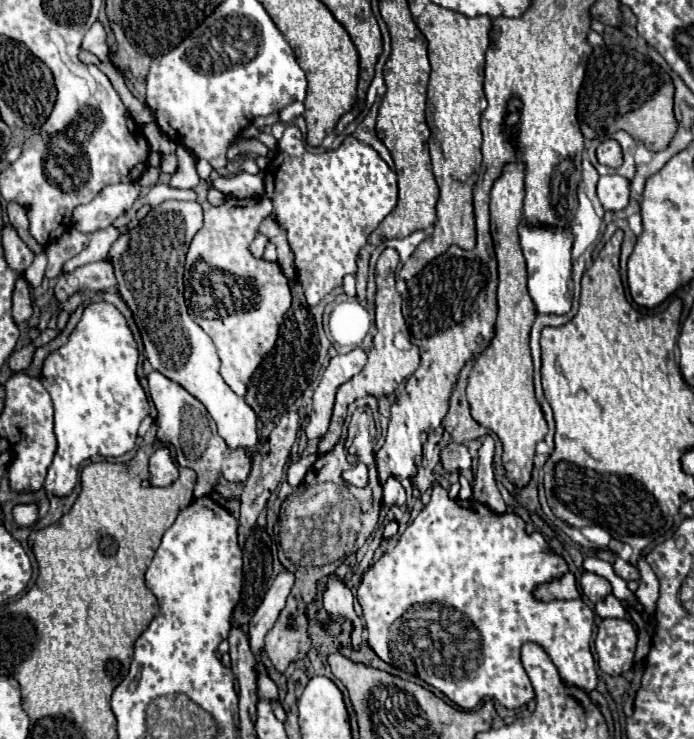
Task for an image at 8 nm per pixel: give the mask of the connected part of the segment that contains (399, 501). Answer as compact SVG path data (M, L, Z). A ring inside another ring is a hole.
M388 478L384 484L382 484L382 490L384 490L384 496L382 496L382 502L386 506L398 506L404 508L406 506L406 492L402 488L402 484L398 478Z

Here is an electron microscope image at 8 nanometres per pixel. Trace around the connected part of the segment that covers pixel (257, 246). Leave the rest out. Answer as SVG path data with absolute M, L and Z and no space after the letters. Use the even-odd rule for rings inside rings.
M256 236L254 240L252 240L252 244L248 244L248 250L252 252L252 256L256 256L256 258L262 258L264 256L264 250L266 250L266 236Z

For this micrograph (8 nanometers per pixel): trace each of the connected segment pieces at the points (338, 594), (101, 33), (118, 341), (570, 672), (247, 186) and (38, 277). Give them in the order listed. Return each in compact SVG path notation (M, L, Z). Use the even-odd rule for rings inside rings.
M338 574L328 576L326 588L322 592L322 600L324 600L324 608L326 612L330 612L334 618L346 618L354 624L354 632L352 632L352 644L358 648L362 638L362 620L358 618L358 614L354 612L354 594L352 590L342 582L342 578Z
M96 22L84 36L82 40L82 48L96 54L102 62L110 62L110 56L108 56L108 42L106 42L106 30L100 22Z
M110 302L88 304L82 312L80 322L70 334L68 342L60 346L54 354L48 354L42 364L42 384L54 402L54 434L58 438L58 450L54 462L48 468L46 492L54 496L68 496L78 482L78 468L84 460L92 456L118 458L130 452L138 438L138 426L148 416L148 398L144 388L136 378L138 366L138 346L126 324L126 318Z
M438 484L432 488L432 498L428 502L428 506L408 524L408 528L404 530L404 534L400 536L400 540L396 542L396 546L386 552L378 562L374 562L362 576L362 582L356 590L356 598L364 610L364 620L366 620L366 628L368 628L368 644L372 646L372 650L388 664L416 674L420 676L424 682L428 682L430 686L438 688L440 692L444 692L456 706L464 708L464 710L472 710L476 708L482 700L492 698L498 700L502 706L506 708L520 708L524 704L528 704L534 698L534 690L530 684L530 678L520 662L520 648L526 642L534 642L540 644L548 658L552 660L552 664L558 668L560 678L564 680L564 684L568 686L576 686L582 688L584 692L592 692L596 688L596 664L590 652L590 636L592 636L592 622L594 622L594 614L587 604L582 600L552 600L552 602L540 602L534 598L534 590L540 584L546 584L554 578L560 578L568 572L566 562L546 544L546 540L542 538L542 534L534 532L534 534L526 534L524 530L524 522L514 514L494 514L488 506L476 502L476 500L452 500L448 498L448 492Z
M236 174L232 178L218 178L214 182L214 188L218 188L222 194L232 198L260 198L264 196L264 174Z
M40 252L40 254L34 256L34 262L32 262L30 268L24 272L24 276L26 276L26 280L36 288L36 286L40 286L42 278L44 278L44 270L46 270L46 254Z

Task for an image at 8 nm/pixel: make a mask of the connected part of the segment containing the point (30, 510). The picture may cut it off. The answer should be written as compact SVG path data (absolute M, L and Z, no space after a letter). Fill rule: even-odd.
M24 504L14 508L14 520L18 526L32 526L36 522L36 506Z

